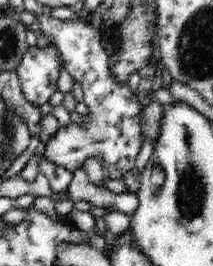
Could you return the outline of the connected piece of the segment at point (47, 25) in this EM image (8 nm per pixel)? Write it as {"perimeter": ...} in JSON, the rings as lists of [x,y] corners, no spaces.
{"perimeter":[[[38,17],[39,30],[47,36],[52,36],[52,43],[61,52],[63,66],[71,74],[73,80],[80,83],[84,93],[83,102],[88,108],[88,114],[82,115],[82,124],[70,122],[50,138],[40,151],[48,162],[62,166],[74,172],[83,168],[84,161],[96,158],[103,168],[105,180],[122,179],[122,176],[135,167],[136,156],[144,142],[141,131],[141,104],[127,83],[116,83],[110,73],[109,54],[105,51],[101,30],[88,23],[74,20],[58,20],[57,18]]]}

